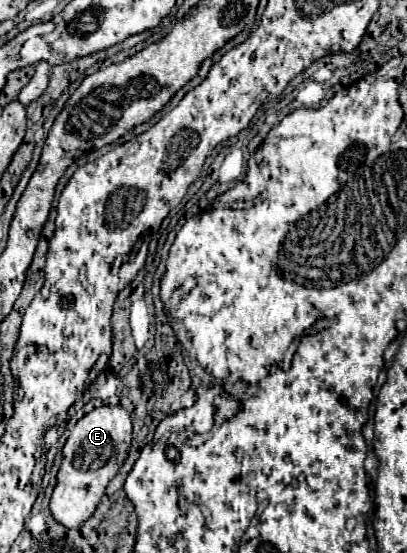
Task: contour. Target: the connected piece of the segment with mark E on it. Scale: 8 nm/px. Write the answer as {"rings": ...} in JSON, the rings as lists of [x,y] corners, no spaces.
{"rings":[[[102,405],[86,413],[72,429],[66,445],[64,459],[58,471],[58,483],[52,493],[52,515],[64,527],[80,527],[98,507],[110,479],[122,467],[132,445],[132,417],[122,405]]]}

